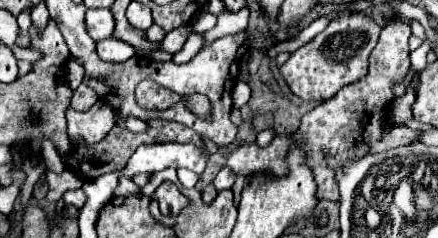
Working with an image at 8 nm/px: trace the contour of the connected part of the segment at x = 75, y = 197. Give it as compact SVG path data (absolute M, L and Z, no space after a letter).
M74 189L74 191L66 191L64 193L64 201L68 203L68 205L74 205L74 207L82 207L84 205L84 191L82 189Z

